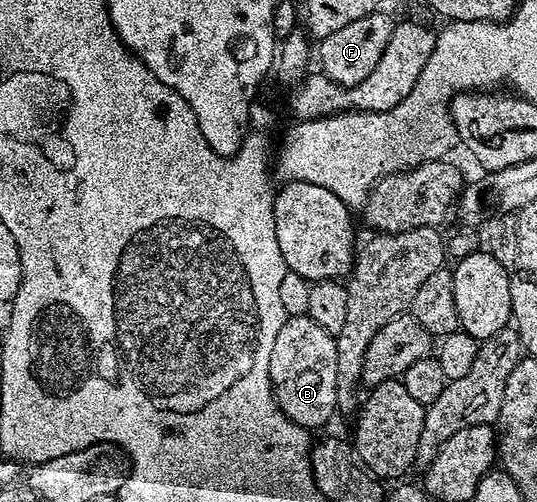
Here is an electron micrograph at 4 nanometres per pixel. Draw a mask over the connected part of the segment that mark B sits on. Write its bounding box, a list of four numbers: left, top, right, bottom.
[269,315,339,430]

